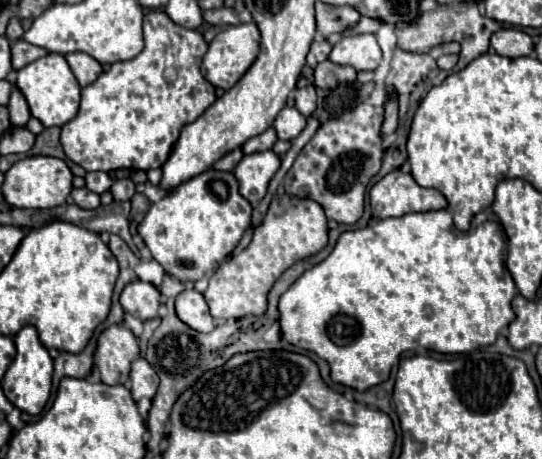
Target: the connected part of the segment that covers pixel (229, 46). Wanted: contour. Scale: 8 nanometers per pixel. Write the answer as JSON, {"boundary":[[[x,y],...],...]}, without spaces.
{"boundary":[[[256,23],[230,25],[224,31],[220,31],[208,45],[208,51],[202,61],[202,69],[204,69],[202,73],[214,87],[220,87],[226,91],[232,85],[236,85],[236,81],[248,71],[248,67],[258,57],[258,51],[260,51],[260,31],[258,31]]]}

